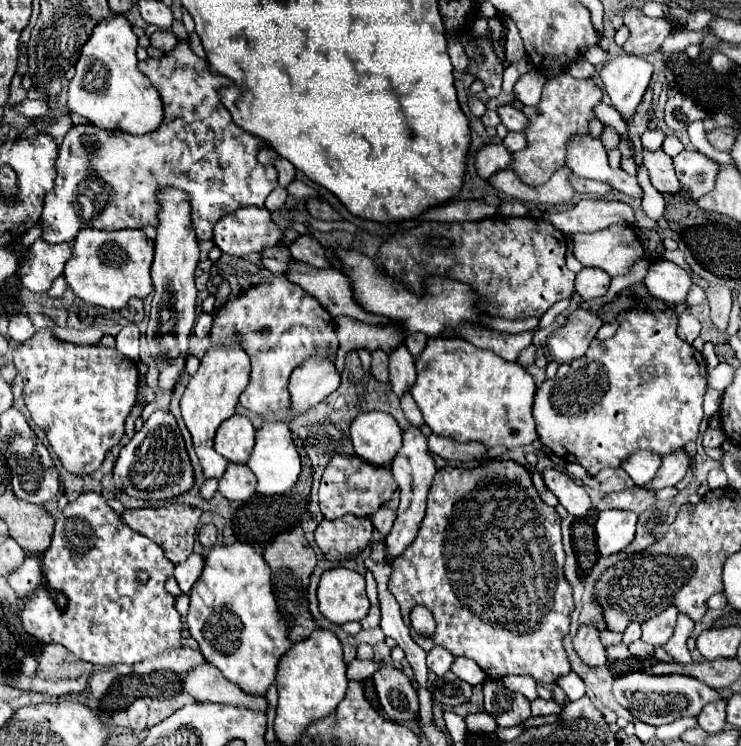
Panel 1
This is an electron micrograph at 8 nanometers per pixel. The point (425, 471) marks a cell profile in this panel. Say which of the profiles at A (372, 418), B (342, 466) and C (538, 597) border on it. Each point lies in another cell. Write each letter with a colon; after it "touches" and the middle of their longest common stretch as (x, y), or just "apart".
A: touches (399, 449)
B: touches (394, 477)
C: touches (421, 521)

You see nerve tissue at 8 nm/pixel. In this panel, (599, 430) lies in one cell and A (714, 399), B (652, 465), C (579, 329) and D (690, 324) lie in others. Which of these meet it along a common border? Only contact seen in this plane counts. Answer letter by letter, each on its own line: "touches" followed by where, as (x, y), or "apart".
A: touches (702, 403)
B: touches (641, 449)
C: touches (581, 355)
D: touches (677, 333)

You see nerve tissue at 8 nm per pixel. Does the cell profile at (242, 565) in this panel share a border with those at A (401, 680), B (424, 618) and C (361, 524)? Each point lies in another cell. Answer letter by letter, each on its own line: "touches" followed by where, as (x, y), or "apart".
A: apart
B: apart
C: apart

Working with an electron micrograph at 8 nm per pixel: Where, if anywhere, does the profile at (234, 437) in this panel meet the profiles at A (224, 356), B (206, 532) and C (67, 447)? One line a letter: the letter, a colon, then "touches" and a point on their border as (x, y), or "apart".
A: touches (214, 438)
B: apart
C: apart

